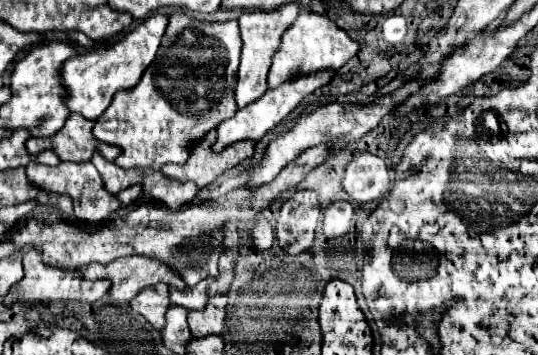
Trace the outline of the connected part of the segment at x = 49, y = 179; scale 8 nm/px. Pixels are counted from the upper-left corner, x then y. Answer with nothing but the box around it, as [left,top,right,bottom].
[27,163,141,223]

